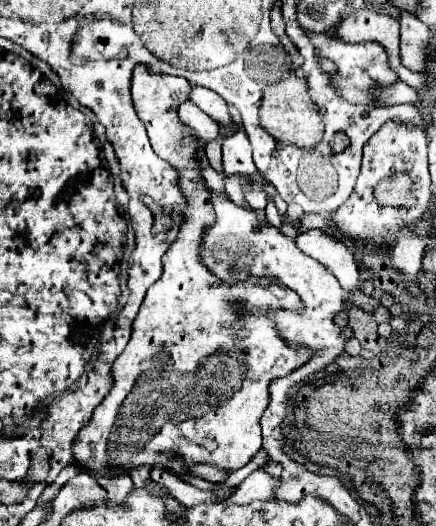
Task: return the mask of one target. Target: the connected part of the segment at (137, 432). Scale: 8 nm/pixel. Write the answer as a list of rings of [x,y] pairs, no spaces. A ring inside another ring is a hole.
[[[137,66],[131,78],[131,96],[135,110],[141,122],[147,128],[153,152],[165,160],[179,174],[179,188],[185,196],[185,214],[187,220],[181,224],[177,240],[163,256],[163,274],[161,278],[147,290],[147,296],[141,304],[141,310],[133,322],[133,334],[125,348],[125,352],[113,364],[113,388],[105,396],[105,400],[95,408],[93,418],[85,428],[81,428],[73,454],[75,462],[83,464],[91,470],[103,468],[123,468],[123,472],[149,464],[163,466],[171,470],[167,464],[157,460],[157,452],[175,452],[185,458],[185,472],[189,472],[193,462],[205,462],[219,466],[223,470],[239,470],[245,466],[253,454],[261,448],[261,416],[269,406],[269,386],[273,380],[281,376],[289,376],[293,370],[305,366],[311,358],[311,352],[305,346],[289,344],[279,336],[277,324],[271,318],[271,312],[289,310],[295,314],[303,312],[303,302],[291,288],[285,288],[273,280],[257,280],[257,284],[237,282],[223,284],[203,262],[201,262],[201,242],[205,230],[215,222],[213,202],[209,196],[209,186],[203,178],[201,160],[199,160],[199,138],[193,128],[179,120],[177,108],[181,102],[189,98],[191,84],[185,78],[155,74],[147,66]],[[237,308],[245,308],[251,314],[243,318],[237,314]],[[93,446],[109,446],[109,452],[93,454]]]

